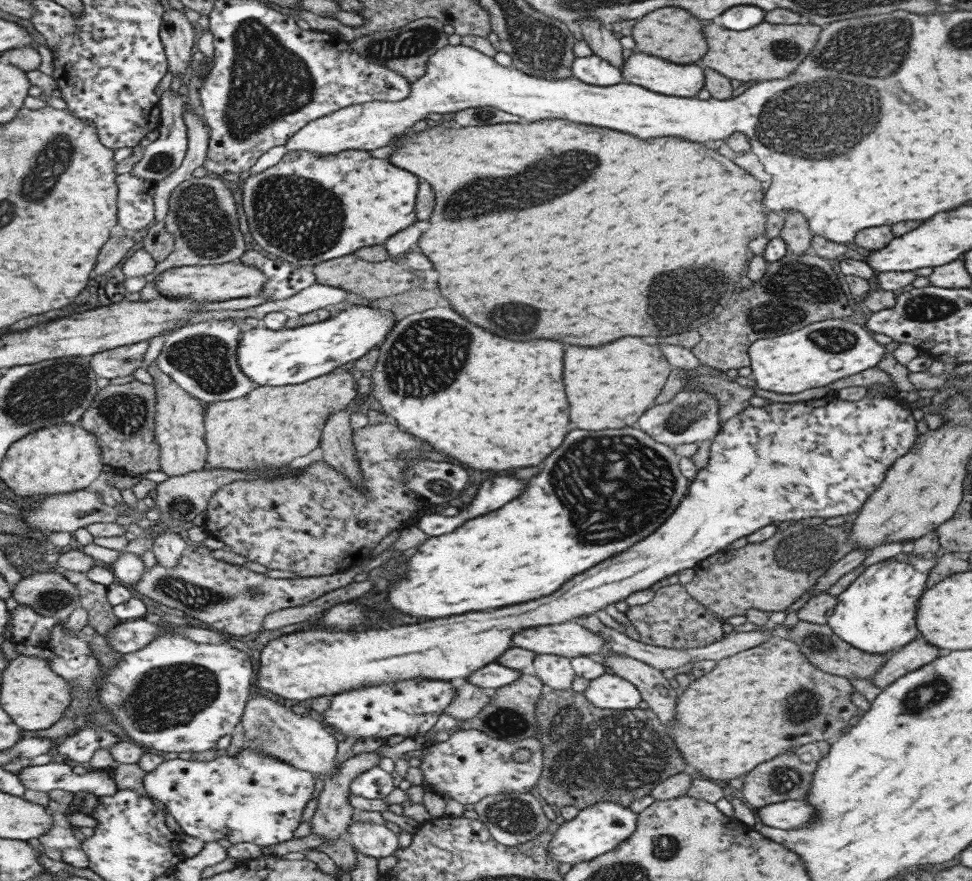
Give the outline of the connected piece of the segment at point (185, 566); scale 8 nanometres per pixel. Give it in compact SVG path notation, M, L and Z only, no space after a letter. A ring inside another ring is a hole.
M190 545L177 560L173 568L155 563L142 570L133 590L147 596L155 603L181 610L189 618L205 622L212 630L228 637L257 633L263 617L270 612L301 606L326 592L341 588L352 581L359 571L358 566L330 575L295 577L292 579L270 578L255 573L245 565L230 564L211 558L211 552L202 546Z

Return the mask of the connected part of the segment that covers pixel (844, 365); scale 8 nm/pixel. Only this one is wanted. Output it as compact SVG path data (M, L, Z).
M827 319L825 322L817 321L805 328L799 328L797 332L789 332L785 336L752 342L748 346L749 368L752 370L749 377L761 390L769 390L769 392L777 392L777 394L797 394L807 388L825 386L825 384L838 381L839 378L873 368L884 357L884 354L885 347L878 344L872 334L865 331L862 326L843 319Z

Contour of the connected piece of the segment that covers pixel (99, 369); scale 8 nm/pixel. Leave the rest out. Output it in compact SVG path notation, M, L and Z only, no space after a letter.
M148 340L126 344L91 355L86 363L97 377L110 380L117 376L127 376L131 371L142 366L147 347Z

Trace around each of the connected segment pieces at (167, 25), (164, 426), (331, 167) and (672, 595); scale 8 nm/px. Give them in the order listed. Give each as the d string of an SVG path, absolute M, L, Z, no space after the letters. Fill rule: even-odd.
M168 8L162 14L162 23L158 30L168 71L171 72L171 76L180 76L180 79L191 62L189 56L193 48L191 25L183 11Z
M154 363L146 367L153 379L155 389L155 428L154 440L159 448L159 471L167 477L183 476L189 472L203 470L207 458L205 430L203 427L203 408L199 401L179 388L166 374L163 374Z
M344 150L333 155L307 151L285 153L273 166L247 177L241 187L241 206L253 245L267 255L309 268L324 260L349 255L357 248L382 244L387 236L417 221L413 200L419 182L413 174L395 166L388 159L371 157L365 150Z
M678 584L659 587L649 602L628 607L624 614L639 634L639 641L661 648L685 650L701 648L722 638L722 620L689 596L683 588L684 585Z

